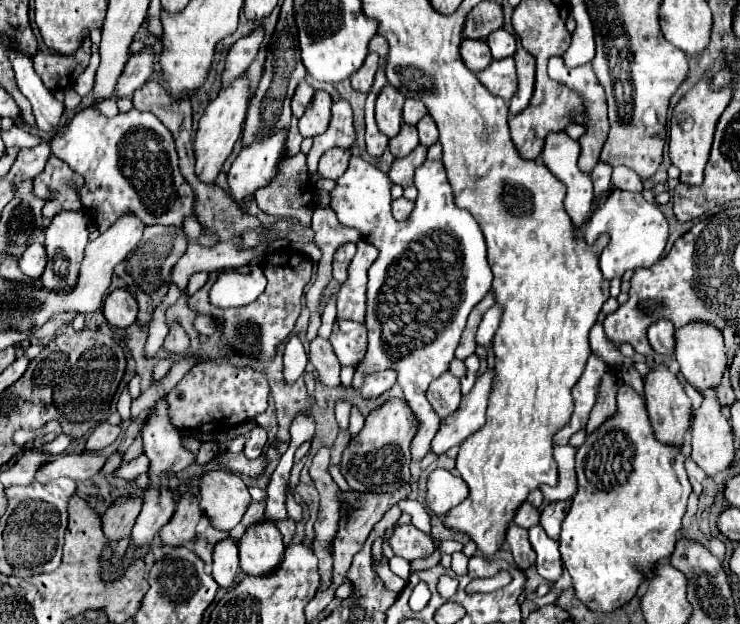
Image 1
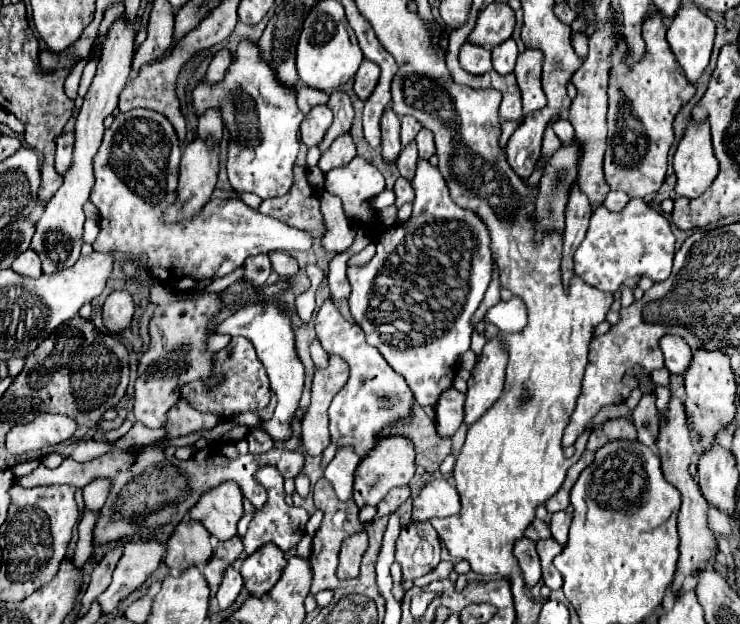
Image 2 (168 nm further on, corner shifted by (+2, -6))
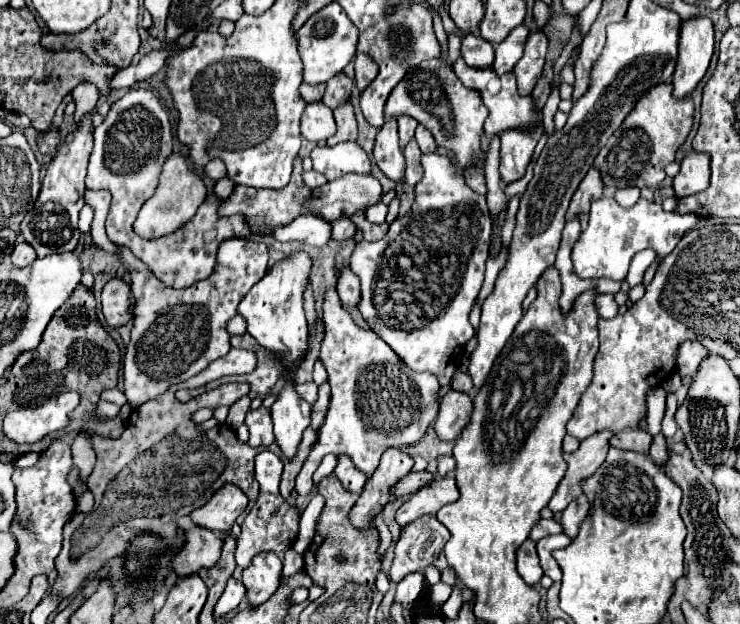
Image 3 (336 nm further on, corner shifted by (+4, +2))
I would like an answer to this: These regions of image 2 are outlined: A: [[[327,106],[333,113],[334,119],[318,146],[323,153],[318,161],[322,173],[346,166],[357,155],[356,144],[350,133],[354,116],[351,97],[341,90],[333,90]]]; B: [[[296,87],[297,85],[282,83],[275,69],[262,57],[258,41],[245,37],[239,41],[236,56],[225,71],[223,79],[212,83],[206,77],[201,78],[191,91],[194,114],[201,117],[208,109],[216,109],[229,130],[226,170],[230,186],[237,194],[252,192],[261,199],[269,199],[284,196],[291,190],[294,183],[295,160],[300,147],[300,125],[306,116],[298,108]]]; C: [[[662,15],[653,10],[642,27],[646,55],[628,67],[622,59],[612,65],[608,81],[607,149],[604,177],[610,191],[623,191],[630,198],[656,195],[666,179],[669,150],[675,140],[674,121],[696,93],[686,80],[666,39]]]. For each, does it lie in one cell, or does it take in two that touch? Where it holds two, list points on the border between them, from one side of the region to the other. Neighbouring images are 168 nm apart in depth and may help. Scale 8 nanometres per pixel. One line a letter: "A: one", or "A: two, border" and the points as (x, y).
A: two, border (349, 132), (345, 131), (337, 135), (322, 152)
B: one
C: one

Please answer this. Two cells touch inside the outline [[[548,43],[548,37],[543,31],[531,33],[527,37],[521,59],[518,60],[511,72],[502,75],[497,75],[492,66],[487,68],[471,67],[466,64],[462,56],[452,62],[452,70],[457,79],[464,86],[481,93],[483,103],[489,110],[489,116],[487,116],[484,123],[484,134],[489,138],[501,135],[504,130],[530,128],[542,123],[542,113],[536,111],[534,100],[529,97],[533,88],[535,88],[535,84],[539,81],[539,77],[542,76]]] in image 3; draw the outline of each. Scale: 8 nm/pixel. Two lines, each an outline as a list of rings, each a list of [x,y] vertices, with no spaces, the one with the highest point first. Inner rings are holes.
[[[536,31],[527,37],[523,56],[512,70],[521,97],[529,98],[539,77],[542,76],[548,43],[548,37],[543,31]]]
[[[459,56],[455,62],[452,62],[452,70],[457,79],[464,86],[473,88],[479,93],[483,99],[483,103],[489,110],[489,116],[485,119],[484,134],[492,138],[495,135],[501,135],[501,132],[516,128],[530,128],[542,123],[542,113],[536,111],[534,100],[528,97],[521,97],[518,91],[516,77],[513,72],[497,75],[494,68],[471,67]]]

